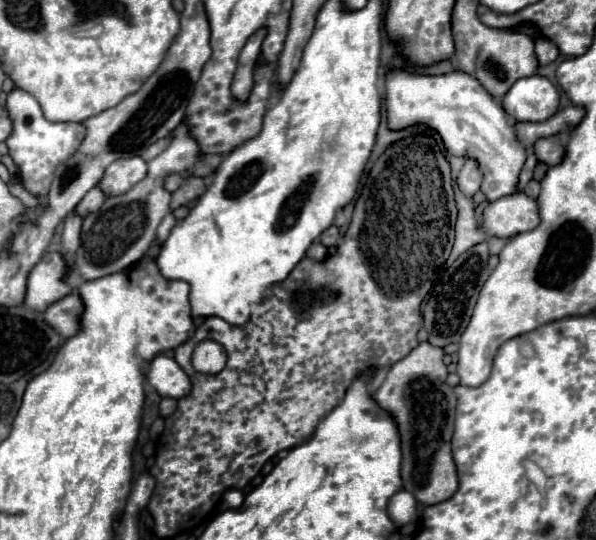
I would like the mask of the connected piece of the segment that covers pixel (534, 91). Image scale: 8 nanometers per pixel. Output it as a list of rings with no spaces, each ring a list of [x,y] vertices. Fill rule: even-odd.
[[[535,74],[511,86],[503,98],[503,108],[517,122],[545,122],[559,108],[559,92],[547,78]]]

